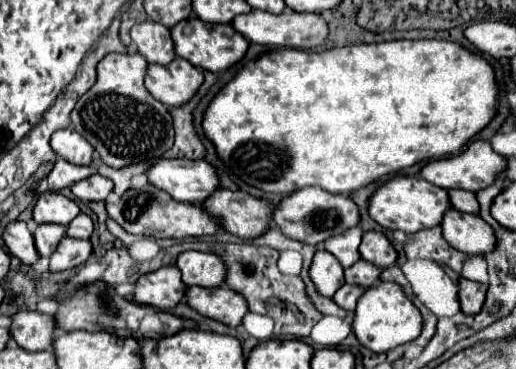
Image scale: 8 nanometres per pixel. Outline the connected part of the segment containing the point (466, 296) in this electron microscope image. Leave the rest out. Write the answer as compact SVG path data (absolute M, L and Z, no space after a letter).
M464 277L458 279L458 299L460 299L462 313L476 315L484 305L484 297L486 297L486 285L468 281Z

